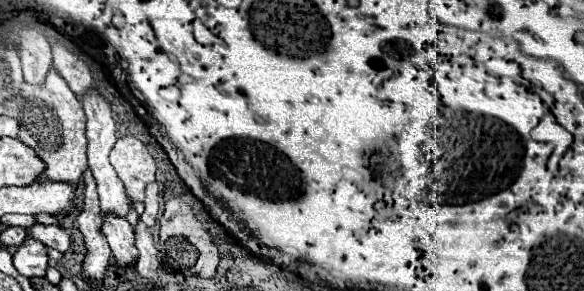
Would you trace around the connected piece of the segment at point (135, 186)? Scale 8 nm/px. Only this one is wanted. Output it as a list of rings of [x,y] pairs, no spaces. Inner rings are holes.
[[[132,135],[120,137],[110,151],[110,163],[132,201],[144,201],[144,187],[154,181],[156,173],[156,163],[144,143]]]

